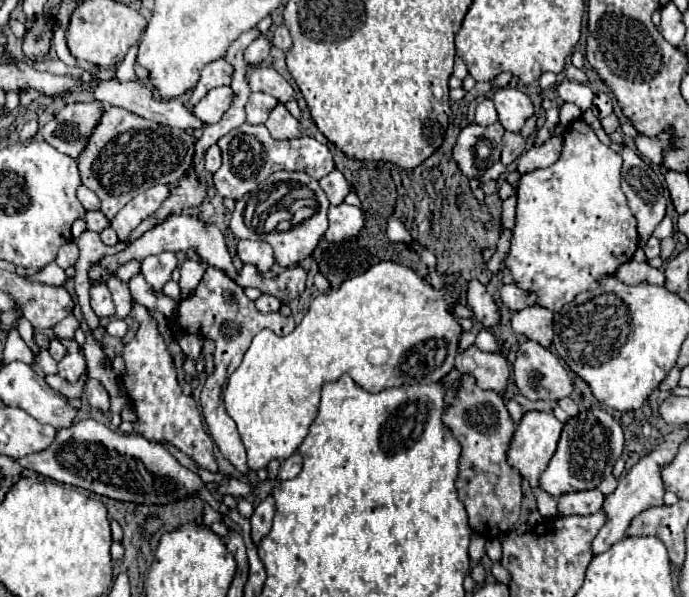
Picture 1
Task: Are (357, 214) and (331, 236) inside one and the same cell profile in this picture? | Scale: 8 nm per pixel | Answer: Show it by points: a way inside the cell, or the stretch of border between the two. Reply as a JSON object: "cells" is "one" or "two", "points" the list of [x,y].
{"cells":"one","points":[[333,229]]}

